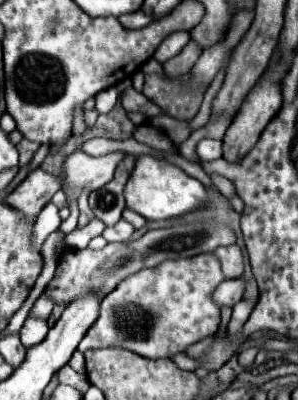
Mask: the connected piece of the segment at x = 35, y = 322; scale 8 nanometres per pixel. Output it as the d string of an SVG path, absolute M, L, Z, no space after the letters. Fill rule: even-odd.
M27 317L21 331L19 331L19 337L21 337L21 343L25 347L31 347L31 345L37 345L45 339L49 331L49 325L45 319L37 319L37 317Z

